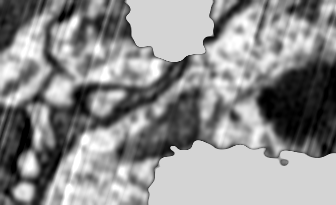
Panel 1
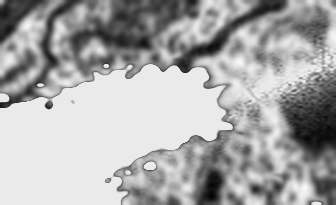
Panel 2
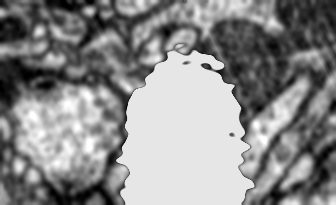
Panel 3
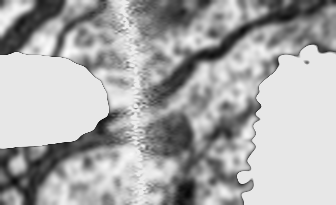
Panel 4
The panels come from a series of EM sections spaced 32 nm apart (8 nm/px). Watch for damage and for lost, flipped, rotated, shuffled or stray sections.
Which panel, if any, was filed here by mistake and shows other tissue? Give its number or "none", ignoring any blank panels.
3

